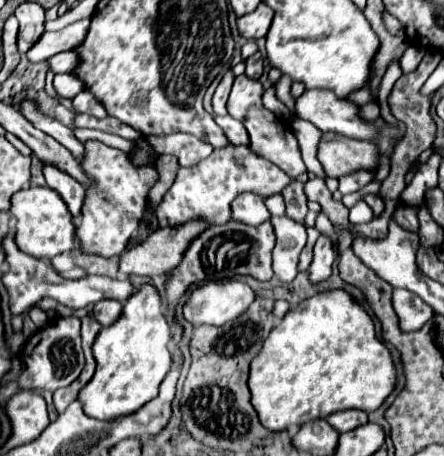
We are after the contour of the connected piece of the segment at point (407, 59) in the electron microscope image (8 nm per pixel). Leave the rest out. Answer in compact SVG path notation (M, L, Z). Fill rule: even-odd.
M411 44L411 46L403 52L403 56L401 56L401 68L403 68L403 72L415 70L417 64L421 62L421 58L423 58L423 48Z

